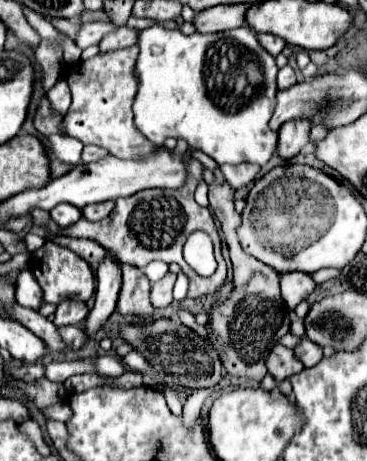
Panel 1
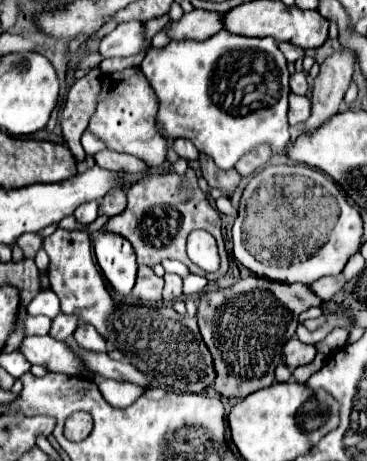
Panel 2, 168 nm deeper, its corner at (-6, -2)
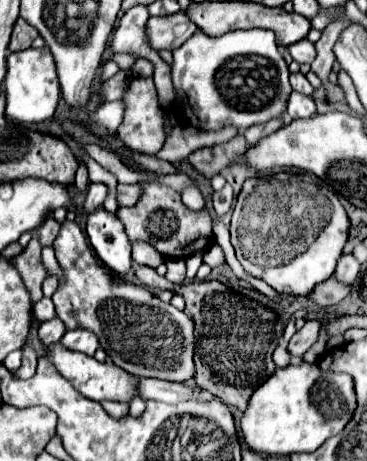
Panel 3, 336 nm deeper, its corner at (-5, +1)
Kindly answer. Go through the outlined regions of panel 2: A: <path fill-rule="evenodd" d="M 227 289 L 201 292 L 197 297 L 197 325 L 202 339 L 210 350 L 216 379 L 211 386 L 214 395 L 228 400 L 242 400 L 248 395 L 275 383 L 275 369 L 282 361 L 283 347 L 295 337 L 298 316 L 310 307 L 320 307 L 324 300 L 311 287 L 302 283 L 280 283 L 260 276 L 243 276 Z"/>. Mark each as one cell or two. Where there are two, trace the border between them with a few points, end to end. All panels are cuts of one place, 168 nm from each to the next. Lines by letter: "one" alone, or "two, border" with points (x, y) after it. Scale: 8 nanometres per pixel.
A: one

